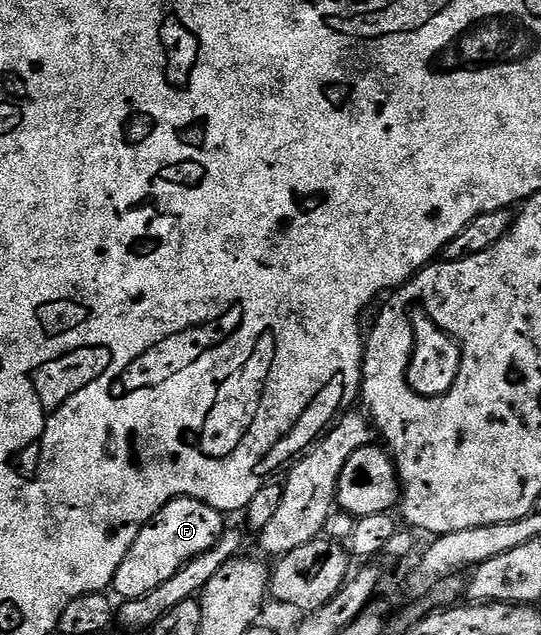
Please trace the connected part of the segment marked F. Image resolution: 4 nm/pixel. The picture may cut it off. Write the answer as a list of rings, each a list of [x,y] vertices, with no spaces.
[[[178,497],[174,501],[169,501],[155,515],[153,521],[140,531],[136,543],[132,545],[128,555],[124,557],[124,563],[120,565],[120,571],[114,576],[113,592],[118,592],[119,598],[128,601],[134,601],[138,597],[147,597],[149,593],[156,591],[156,587],[168,583],[190,561],[216,547],[224,532],[222,521],[224,521],[223,514],[219,513],[217,509],[208,507],[203,501],[197,501],[191,497]]]

